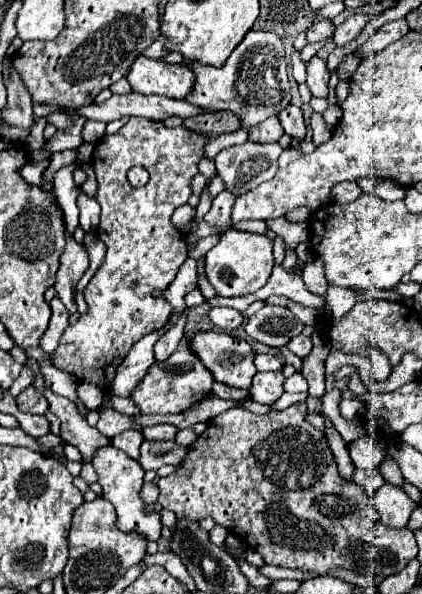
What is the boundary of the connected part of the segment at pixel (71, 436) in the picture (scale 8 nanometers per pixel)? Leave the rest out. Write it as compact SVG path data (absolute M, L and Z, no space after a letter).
M28 358L26 366L32 368L34 374L36 374L34 388L48 398L50 410L60 418L60 436L62 436L62 440L66 444L76 446L82 454L82 460L92 464L92 458L94 458L96 450L100 450L102 446L108 446L110 440L104 434L100 434L96 428L92 428L86 422L86 418L82 418L82 414L78 412L78 408L72 400L62 398L58 394L52 394L50 390L44 388L44 382L42 382L42 376L40 376L40 370L38 370L38 364L36 364L34 358Z

